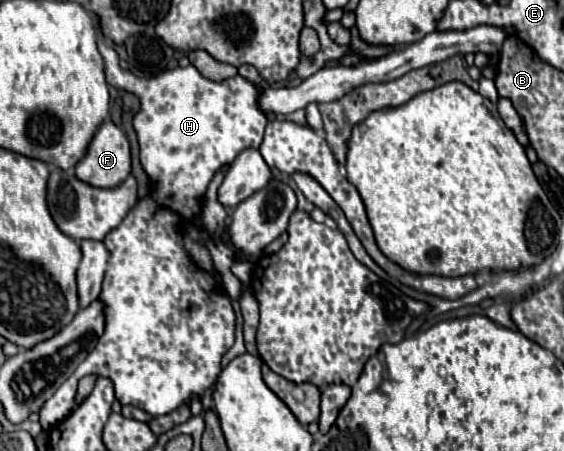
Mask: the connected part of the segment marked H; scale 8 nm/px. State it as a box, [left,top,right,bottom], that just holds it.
[39,16,267,430]

